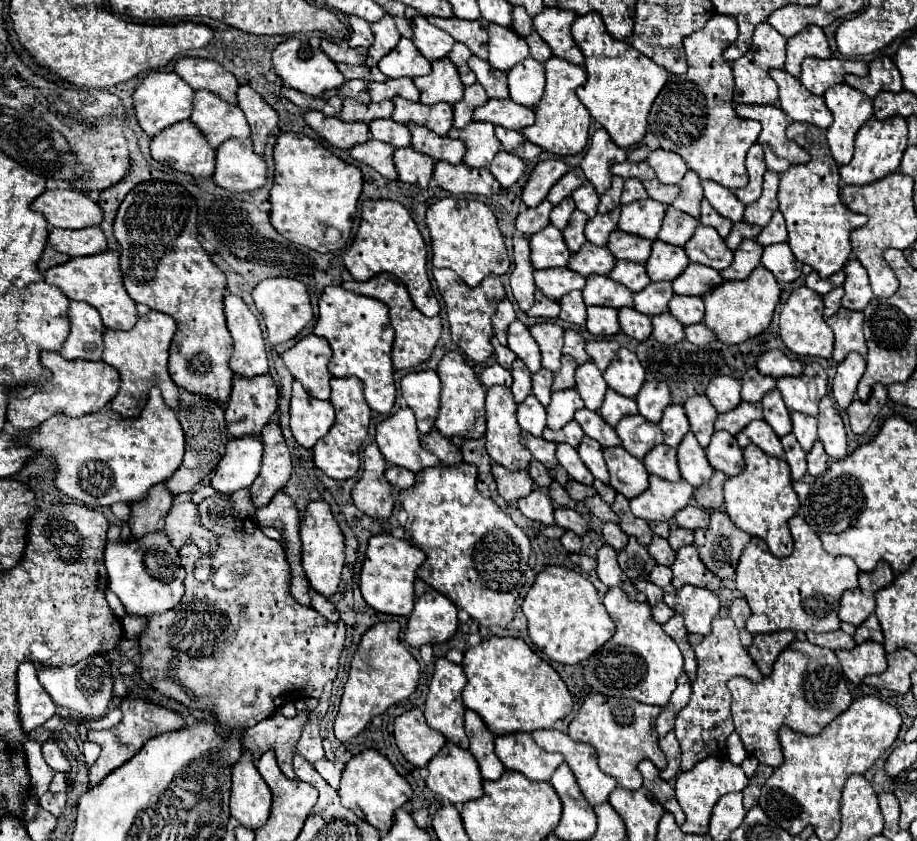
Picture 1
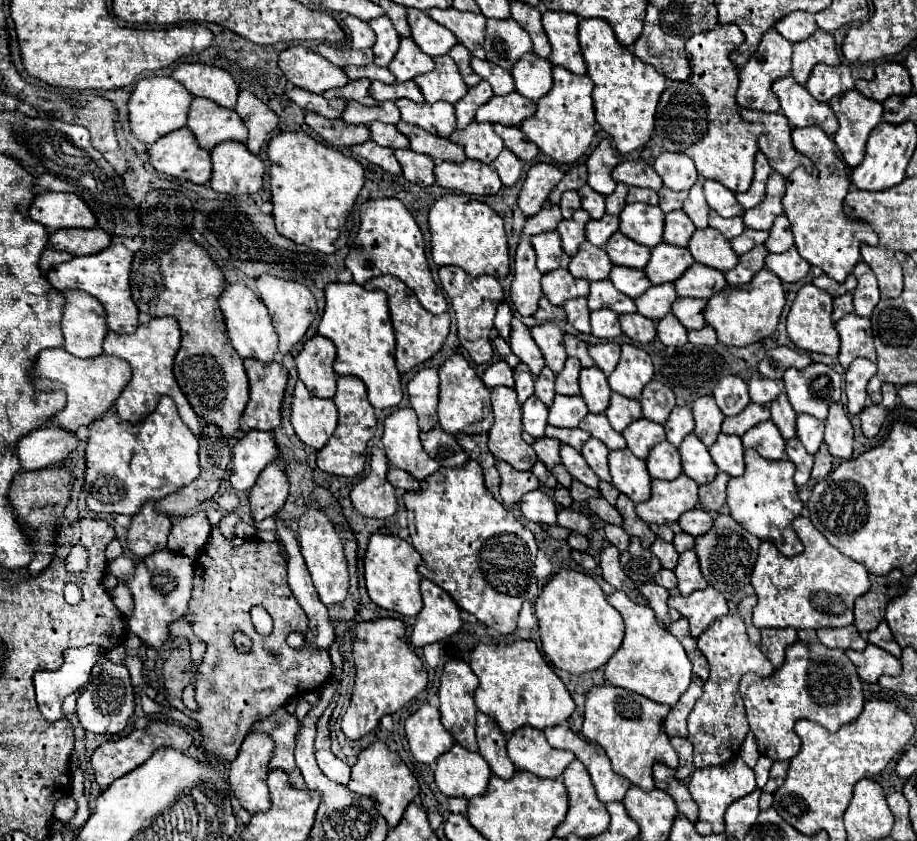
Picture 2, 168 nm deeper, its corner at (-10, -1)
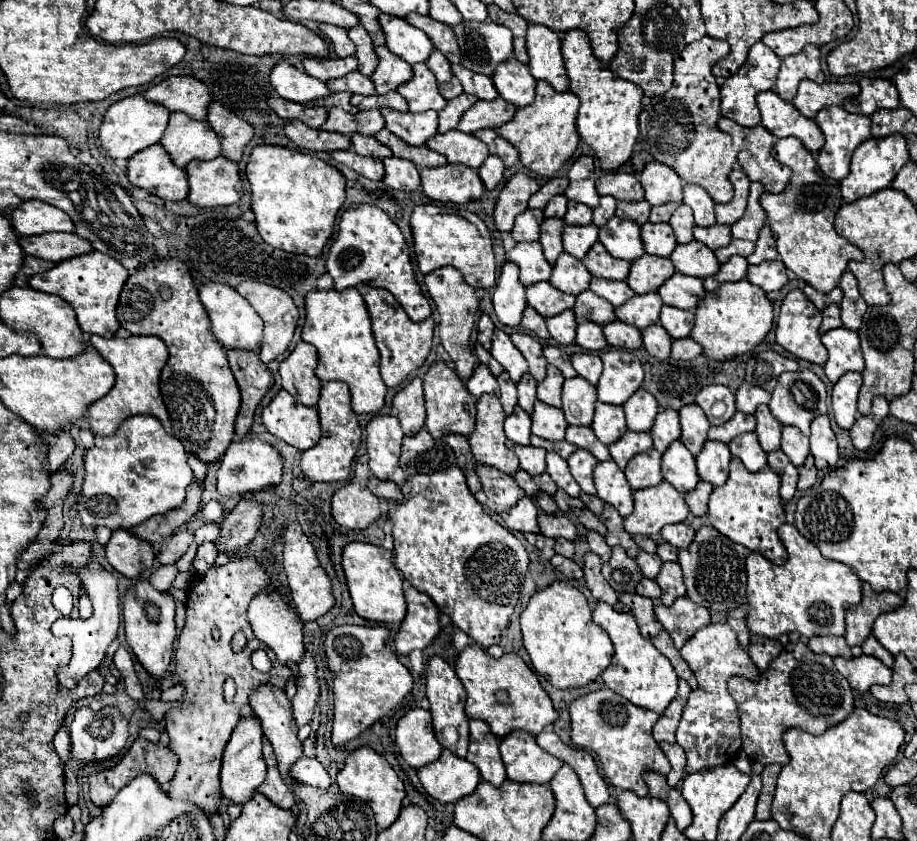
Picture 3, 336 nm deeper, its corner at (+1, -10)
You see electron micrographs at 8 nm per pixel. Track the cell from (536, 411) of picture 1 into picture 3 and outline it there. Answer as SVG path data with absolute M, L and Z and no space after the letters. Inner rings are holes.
M517 406L511 416L507 416L507 420L505 420L505 436L515 444L521 444L521 446L529 444L531 416L525 410L521 410L521 406Z

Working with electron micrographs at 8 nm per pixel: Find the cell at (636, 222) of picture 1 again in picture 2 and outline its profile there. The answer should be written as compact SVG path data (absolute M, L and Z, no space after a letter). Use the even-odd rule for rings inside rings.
M630 203L622 209L620 217L620 231L646 247L656 247L662 243L662 229L664 229L664 213L658 207L644 205L644 203Z

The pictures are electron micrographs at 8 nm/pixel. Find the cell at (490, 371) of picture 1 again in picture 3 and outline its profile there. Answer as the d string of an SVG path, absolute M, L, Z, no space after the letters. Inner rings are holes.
M477 366L473 376L467 380L467 390L473 396L483 396L483 394L493 394L497 390L497 378L491 374L491 370L487 366Z

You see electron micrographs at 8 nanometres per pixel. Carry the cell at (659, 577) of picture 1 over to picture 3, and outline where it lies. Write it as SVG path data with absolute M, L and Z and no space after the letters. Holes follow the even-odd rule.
M643 578L643 580L637 584L637 594L655 600L655 598L661 598L661 588L659 588L659 584L657 584L655 580Z

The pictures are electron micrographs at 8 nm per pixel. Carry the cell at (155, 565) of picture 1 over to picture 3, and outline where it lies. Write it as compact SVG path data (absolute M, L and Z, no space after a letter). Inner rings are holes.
M147 578L137 580L125 592L125 598L123 598L123 622L125 622L127 644L137 656L137 660L143 664L143 668L155 678L163 678L171 664L173 640L177 636L175 604L177 600L173 598L173 594L153 588Z

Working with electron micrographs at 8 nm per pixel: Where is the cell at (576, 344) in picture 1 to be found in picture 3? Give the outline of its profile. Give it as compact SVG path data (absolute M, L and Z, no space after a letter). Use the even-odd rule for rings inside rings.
M545 346L545 348L543 348L543 356L547 358L549 364L557 366L565 378L573 378L573 376L577 376L575 368L571 366L569 354L565 354L561 348L557 348L557 346Z

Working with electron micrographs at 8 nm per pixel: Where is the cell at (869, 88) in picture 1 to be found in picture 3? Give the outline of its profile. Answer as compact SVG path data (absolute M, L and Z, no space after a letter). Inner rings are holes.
M861 78L859 82L861 94L847 98L843 108L855 114L873 114L881 108L897 108L899 106L899 92L893 82L883 78Z

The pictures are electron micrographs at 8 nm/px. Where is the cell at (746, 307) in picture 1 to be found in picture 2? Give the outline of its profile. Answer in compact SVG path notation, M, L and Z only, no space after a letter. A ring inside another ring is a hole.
M762 269L754 275L750 283L728 285L720 293L710 297L704 309L704 317L706 317L706 323L716 331L720 343L746 347L774 333L784 305L786 305L786 297L784 297L782 281L768 269Z

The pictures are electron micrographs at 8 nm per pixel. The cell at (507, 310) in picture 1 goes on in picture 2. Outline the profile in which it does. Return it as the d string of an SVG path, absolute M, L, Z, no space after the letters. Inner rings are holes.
M506 303L498 305L496 317L494 317L494 327L496 327L498 335L500 335L504 341L510 339L510 337L508 337L508 333L510 333L510 319L512 319L512 309L510 309Z

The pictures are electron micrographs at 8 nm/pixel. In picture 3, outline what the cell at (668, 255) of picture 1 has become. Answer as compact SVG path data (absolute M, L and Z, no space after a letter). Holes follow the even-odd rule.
M643 254L641 258L631 262L627 284L635 290L635 294L647 294L659 290L659 286L667 282L673 274L675 274L675 266L669 258Z

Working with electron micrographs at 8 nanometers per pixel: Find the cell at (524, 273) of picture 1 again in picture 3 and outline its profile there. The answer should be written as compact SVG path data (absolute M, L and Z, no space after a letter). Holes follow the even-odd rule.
M505 262L505 266L501 268L501 276L493 294L493 308L501 324L521 324L523 310L527 308L527 298L525 286L519 280L519 266L515 266L515 262Z

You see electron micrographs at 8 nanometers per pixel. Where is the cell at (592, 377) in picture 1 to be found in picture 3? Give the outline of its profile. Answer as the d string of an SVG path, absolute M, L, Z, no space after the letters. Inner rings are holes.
M575 376L563 384L563 412L569 424L589 426L593 420L593 408L597 402L595 386L585 382L585 378Z

